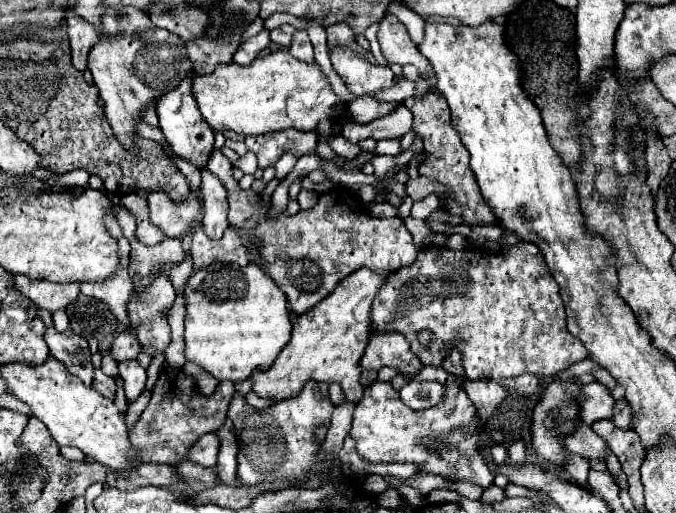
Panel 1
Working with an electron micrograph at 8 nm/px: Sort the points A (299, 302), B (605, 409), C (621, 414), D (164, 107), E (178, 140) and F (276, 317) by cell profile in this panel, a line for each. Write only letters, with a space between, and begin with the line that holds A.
A
B
C
D E
F

